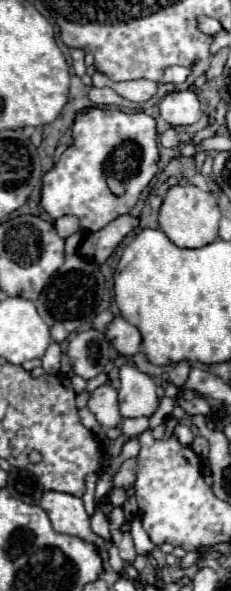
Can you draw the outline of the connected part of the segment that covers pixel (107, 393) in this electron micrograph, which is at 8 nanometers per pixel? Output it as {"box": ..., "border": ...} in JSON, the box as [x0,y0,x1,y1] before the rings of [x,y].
{"box":[88,384,122,430],"border":[[[104,384],[90,392],[88,408],[104,430],[116,428],[122,422],[122,416],[118,412],[118,392],[110,384]]]}

